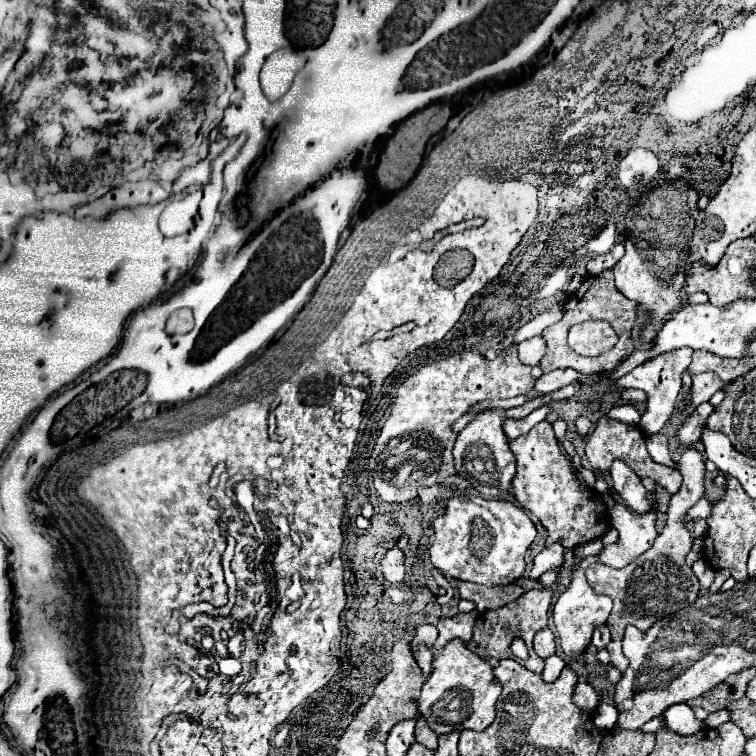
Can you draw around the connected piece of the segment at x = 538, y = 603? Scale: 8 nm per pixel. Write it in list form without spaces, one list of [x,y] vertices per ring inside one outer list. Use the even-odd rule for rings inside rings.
[[[549,588],[527,590],[523,596],[519,596],[517,600],[513,600],[505,608],[497,608],[497,610],[479,614],[477,622],[475,622],[475,628],[473,628],[473,638],[471,638],[471,642],[467,642],[467,648],[473,650],[475,654],[479,654],[481,658],[495,658],[495,660],[513,658],[521,666],[525,666],[527,670],[531,670],[535,674],[541,674],[543,672],[543,660],[535,654],[531,642],[533,642],[533,636],[535,636],[537,630],[547,628],[547,612],[549,612],[549,606],[551,606],[551,596],[553,596],[553,592]],[[515,638],[523,638],[525,640],[525,644],[529,648],[529,658],[527,660],[519,660],[511,652],[509,646],[511,646],[511,642]]]

